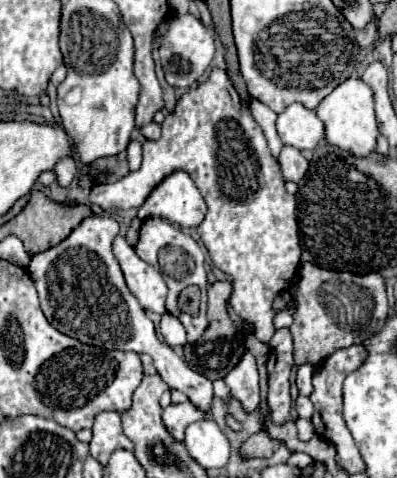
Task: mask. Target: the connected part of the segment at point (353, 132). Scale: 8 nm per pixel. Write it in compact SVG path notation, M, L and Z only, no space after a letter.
M351 76L339 84L321 104L317 106L317 116L325 124L325 138L329 144L351 152L357 158L365 158L375 150L379 128L375 120L375 96L373 90L357 76Z

